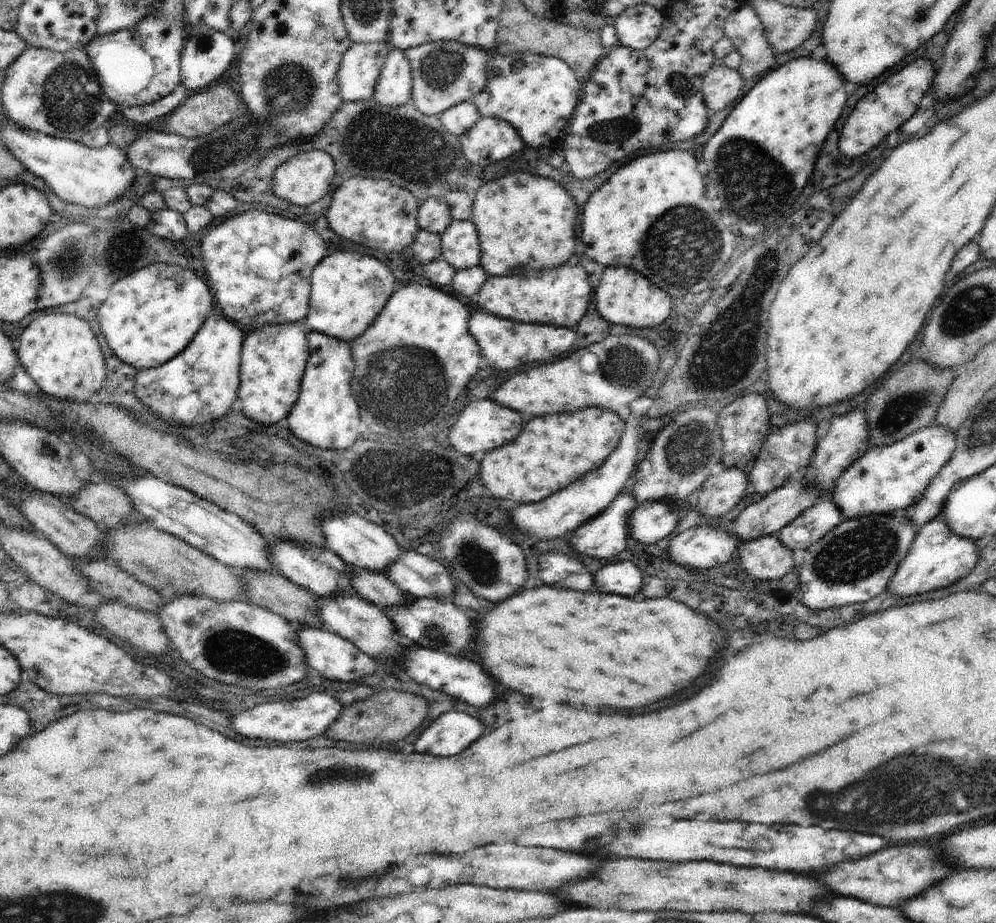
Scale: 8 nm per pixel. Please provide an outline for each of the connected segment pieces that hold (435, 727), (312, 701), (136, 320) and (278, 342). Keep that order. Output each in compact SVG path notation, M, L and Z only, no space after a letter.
M447 712L431 722L418 742L414 742L414 752L432 756L454 756L466 746L476 742L484 732L484 726L463 712Z
M312 694L294 701L268 702L238 712L232 718L232 730L248 738L266 738L274 742L300 742L320 736L338 718L344 706L328 694Z
M154 263L119 279L110 288L108 298L97 314L107 345L122 362L135 366L139 371L166 364L192 342L211 312L216 309L210 290L212 288L202 274L168 263Z
M301 322L289 325L261 325L248 333L243 342L241 365L239 368L239 389L237 396L243 404L240 408L246 417L255 422L272 426L288 416L301 389L301 380L309 362L308 332L301 327Z

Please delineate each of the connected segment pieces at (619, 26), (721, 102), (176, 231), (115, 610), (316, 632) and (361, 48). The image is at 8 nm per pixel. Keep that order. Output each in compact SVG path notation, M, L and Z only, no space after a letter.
M640 1L616 17L617 44L636 51L648 48L659 37L664 19L662 12Z
M716 61L703 78L703 93L710 114L716 114L738 100L745 80L738 72Z
M168 208L152 213L147 229L154 236L169 241L181 241L189 237L184 215Z
M104 602L94 608L94 617L112 634L146 650L152 656L166 654L172 644L155 614L142 612L120 602Z
M303 627L299 629L298 634L299 645L304 652L304 659L307 660L312 672L318 672L322 678L354 682L354 680L360 680L360 678L376 674L377 662L340 635L329 633L325 629L304 629Z
M352 43L343 54L338 80L340 94L344 102L370 100L386 57L392 49L385 43Z

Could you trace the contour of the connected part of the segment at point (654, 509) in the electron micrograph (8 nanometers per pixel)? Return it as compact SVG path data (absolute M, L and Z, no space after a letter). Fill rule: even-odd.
M646 501L638 504L627 520L629 538L647 545L666 538L674 530L679 512L686 509L686 505L669 505L665 502Z

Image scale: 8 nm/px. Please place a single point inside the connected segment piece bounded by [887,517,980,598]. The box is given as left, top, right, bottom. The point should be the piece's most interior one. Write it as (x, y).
(938, 557)

